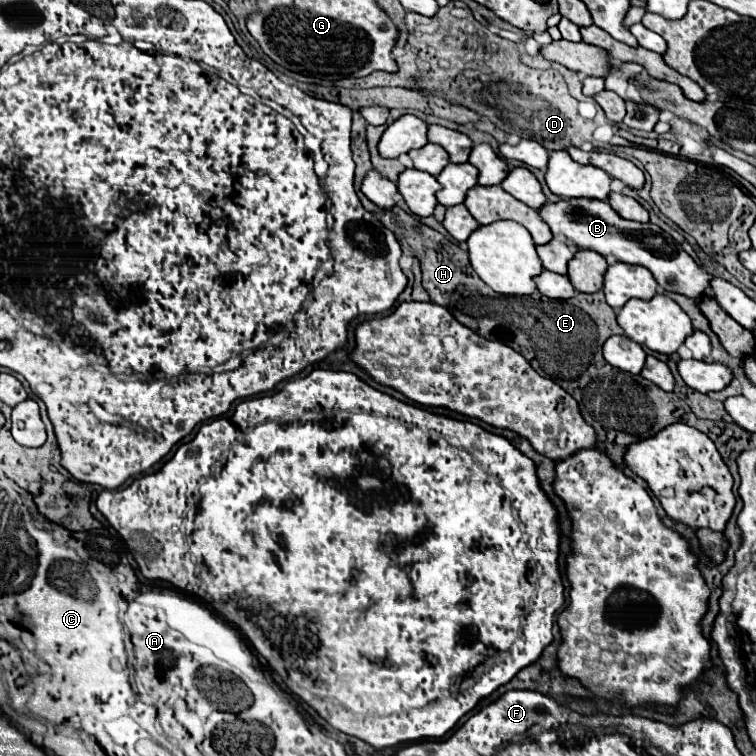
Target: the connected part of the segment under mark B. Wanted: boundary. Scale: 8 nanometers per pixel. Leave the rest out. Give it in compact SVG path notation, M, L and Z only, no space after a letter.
M572 197L572 199L558 199L546 201L538 211L540 217L550 225L550 231L558 237L574 241L578 249L592 249L600 255L614 255L618 261L642 265L650 269L654 279L666 291L682 293L690 299L698 299L702 295L712 295L710 291L710 275L698 267L698 263L674 241L668 233L664 233L658 225L652 223L636 223L622 219L608 201L592 201L586 197Z

